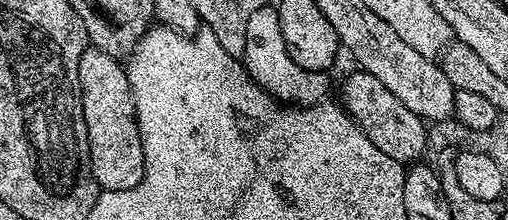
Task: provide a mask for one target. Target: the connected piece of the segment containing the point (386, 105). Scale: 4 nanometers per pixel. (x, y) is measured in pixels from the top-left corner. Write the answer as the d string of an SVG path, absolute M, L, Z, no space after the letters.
M359 68L353 69L353 74L340 86L339 105L344 107L344 111L360 125L360 130L374 148L379 148L386 152L394 160L401 164L412 164L417 161L420 153L424 154L428 149L427 134L428 126L423 118L419 118L386 84L382 84L375 76L370 76L370 72Z

